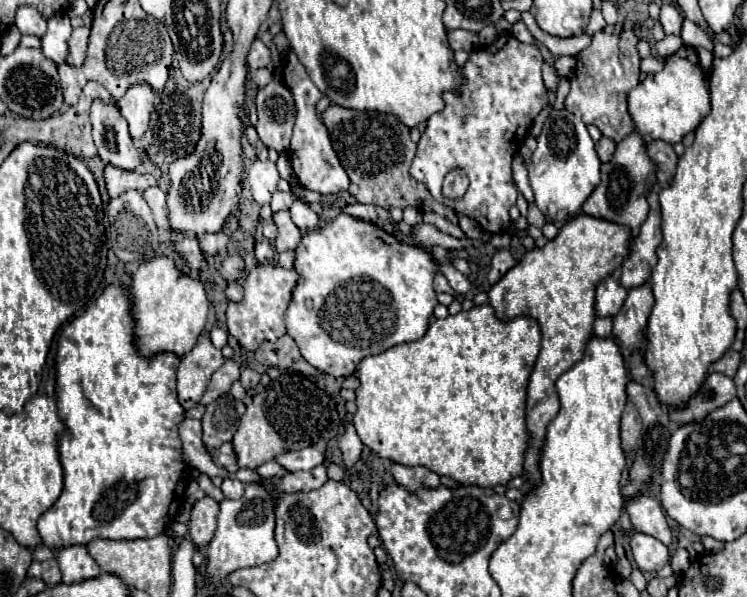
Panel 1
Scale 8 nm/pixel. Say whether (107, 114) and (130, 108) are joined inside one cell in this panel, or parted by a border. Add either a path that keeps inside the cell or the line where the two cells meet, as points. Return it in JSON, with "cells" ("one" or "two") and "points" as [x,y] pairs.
{"cells":"two","points":[[115,104],[118,106],[121,116],[124,117],[124,119],[128,122],[129,132],[132,136],[132,139],[136,141]]}

